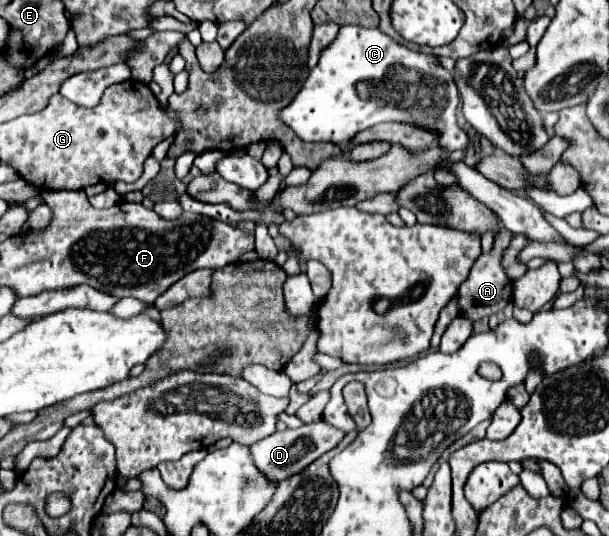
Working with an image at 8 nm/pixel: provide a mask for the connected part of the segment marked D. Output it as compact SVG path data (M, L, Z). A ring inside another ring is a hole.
M318 421L318 423L310 423L310 425L302 425L298 429L286 429L286 431L276 431L274 435L268 435L266 439L260 439L260 443L252 445L252 457L258 465L258 469L268 475L270 481L280 483L282 479L300 473L304 467L308 467L314 459L318 459L320 455L324 455L326 451L334 449L342 439L344 439L344 431Z

